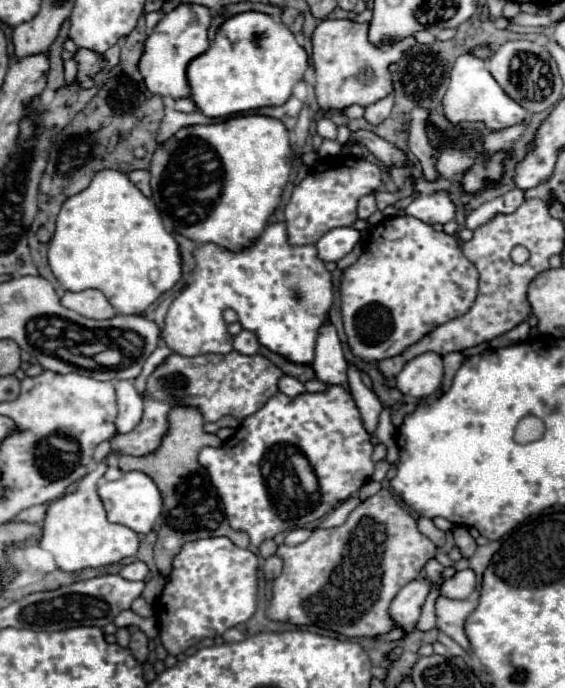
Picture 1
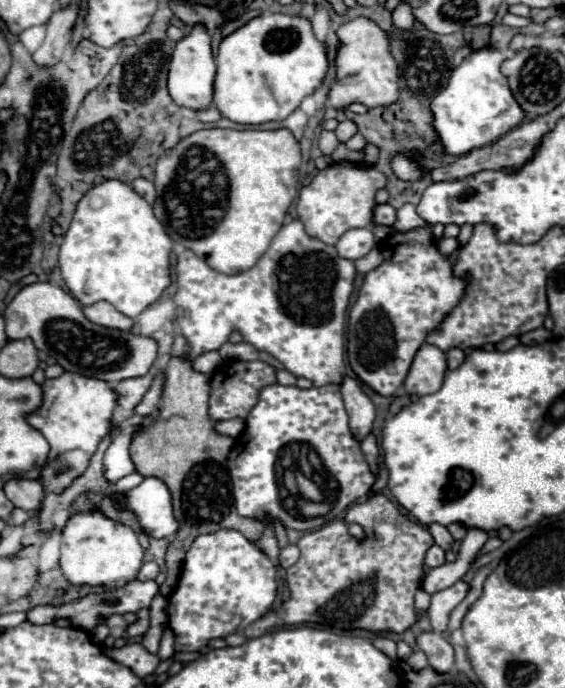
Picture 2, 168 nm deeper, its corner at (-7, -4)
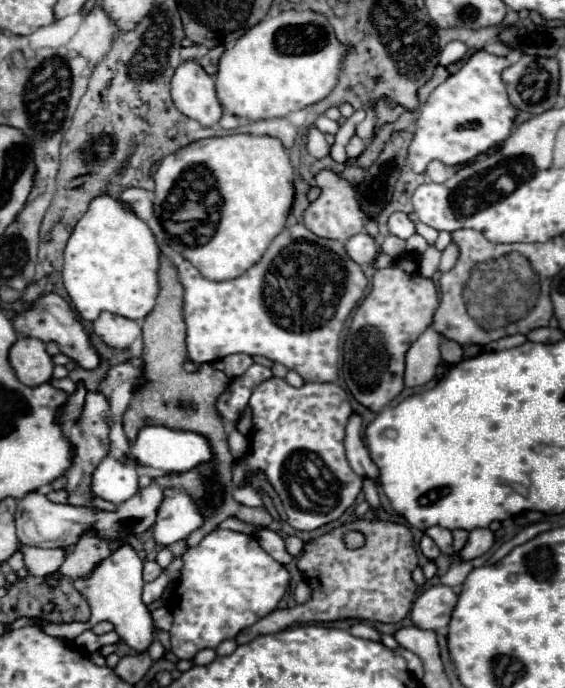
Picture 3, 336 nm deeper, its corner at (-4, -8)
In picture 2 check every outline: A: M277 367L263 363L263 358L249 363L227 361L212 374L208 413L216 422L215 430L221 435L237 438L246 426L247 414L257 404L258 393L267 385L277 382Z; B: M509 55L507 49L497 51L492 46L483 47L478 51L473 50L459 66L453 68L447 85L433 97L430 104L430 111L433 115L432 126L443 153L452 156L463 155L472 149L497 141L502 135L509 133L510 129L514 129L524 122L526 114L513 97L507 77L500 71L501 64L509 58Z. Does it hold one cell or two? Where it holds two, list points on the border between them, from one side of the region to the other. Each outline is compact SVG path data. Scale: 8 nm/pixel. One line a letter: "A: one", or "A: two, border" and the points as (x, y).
A: two, border (245, 420), (237, 416), (216, 422)
B: one

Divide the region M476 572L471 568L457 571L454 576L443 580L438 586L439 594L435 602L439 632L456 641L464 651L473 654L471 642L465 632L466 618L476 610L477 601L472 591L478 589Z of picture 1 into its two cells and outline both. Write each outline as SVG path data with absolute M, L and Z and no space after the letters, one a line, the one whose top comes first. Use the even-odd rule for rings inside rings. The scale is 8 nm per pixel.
M471 568L457 571L454 576L441 582L438 586L439 594L454 600L472 599L472 591L475 589L476 593L478 589L476 579L476 572Z
M438 594L435 602L435 613L437 623L435 628L439 632L456 641L464 651L473 654L471 642L465 632L466 618L476 610L477 601L472 598L469 600L454 600Z

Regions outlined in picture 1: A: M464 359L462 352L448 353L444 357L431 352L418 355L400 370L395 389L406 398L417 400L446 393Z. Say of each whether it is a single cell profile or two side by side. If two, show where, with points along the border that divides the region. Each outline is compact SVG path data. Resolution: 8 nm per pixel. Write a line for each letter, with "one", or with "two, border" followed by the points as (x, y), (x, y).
A: two, border (443, 357), (442, 375), (440, 392)

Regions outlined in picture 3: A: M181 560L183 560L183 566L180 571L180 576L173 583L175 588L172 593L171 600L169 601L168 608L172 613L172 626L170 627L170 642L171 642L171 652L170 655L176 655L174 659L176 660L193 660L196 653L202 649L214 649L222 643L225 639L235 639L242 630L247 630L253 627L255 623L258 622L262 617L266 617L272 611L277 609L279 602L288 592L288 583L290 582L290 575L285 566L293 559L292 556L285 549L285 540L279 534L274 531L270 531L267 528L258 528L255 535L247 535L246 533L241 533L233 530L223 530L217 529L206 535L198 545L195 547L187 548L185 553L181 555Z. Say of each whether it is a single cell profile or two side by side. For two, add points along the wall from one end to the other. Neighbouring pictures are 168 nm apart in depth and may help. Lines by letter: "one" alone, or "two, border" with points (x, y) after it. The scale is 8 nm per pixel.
A: two, border (255, 535), (254, 538), (259, 546), (284, 566)

